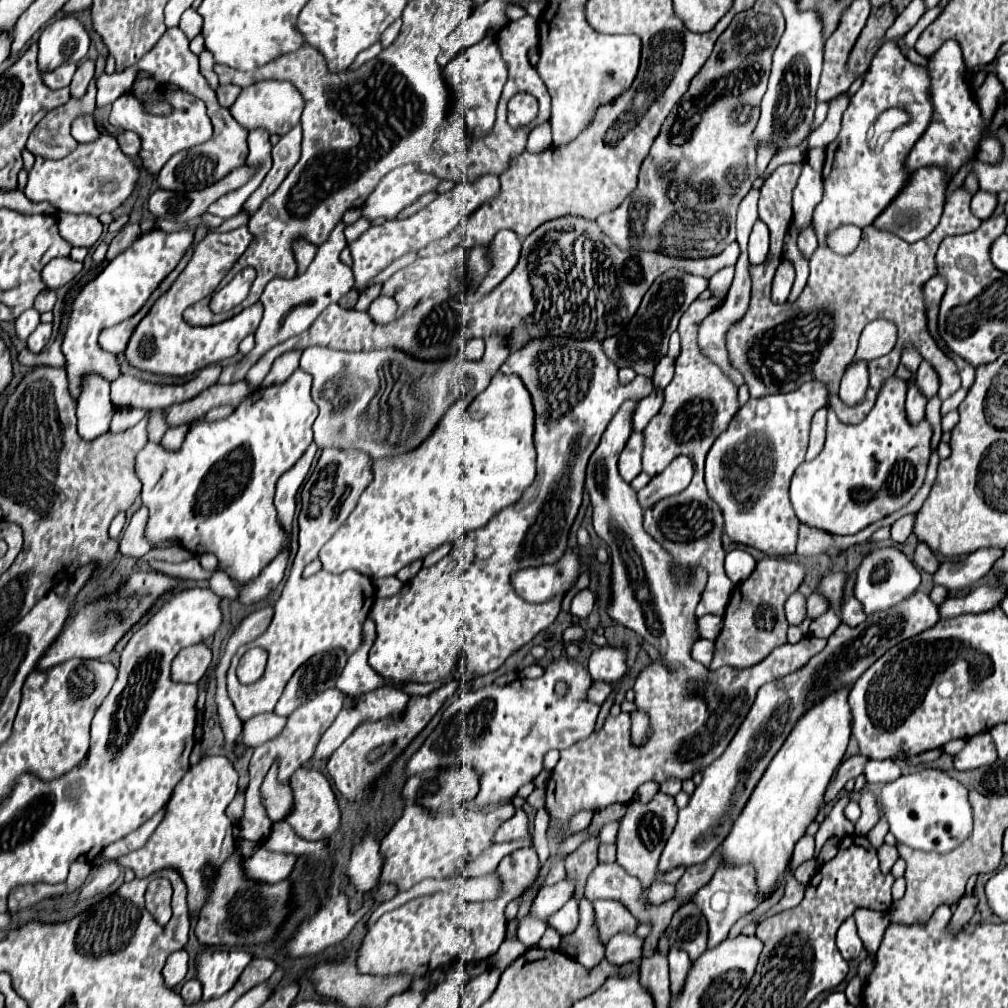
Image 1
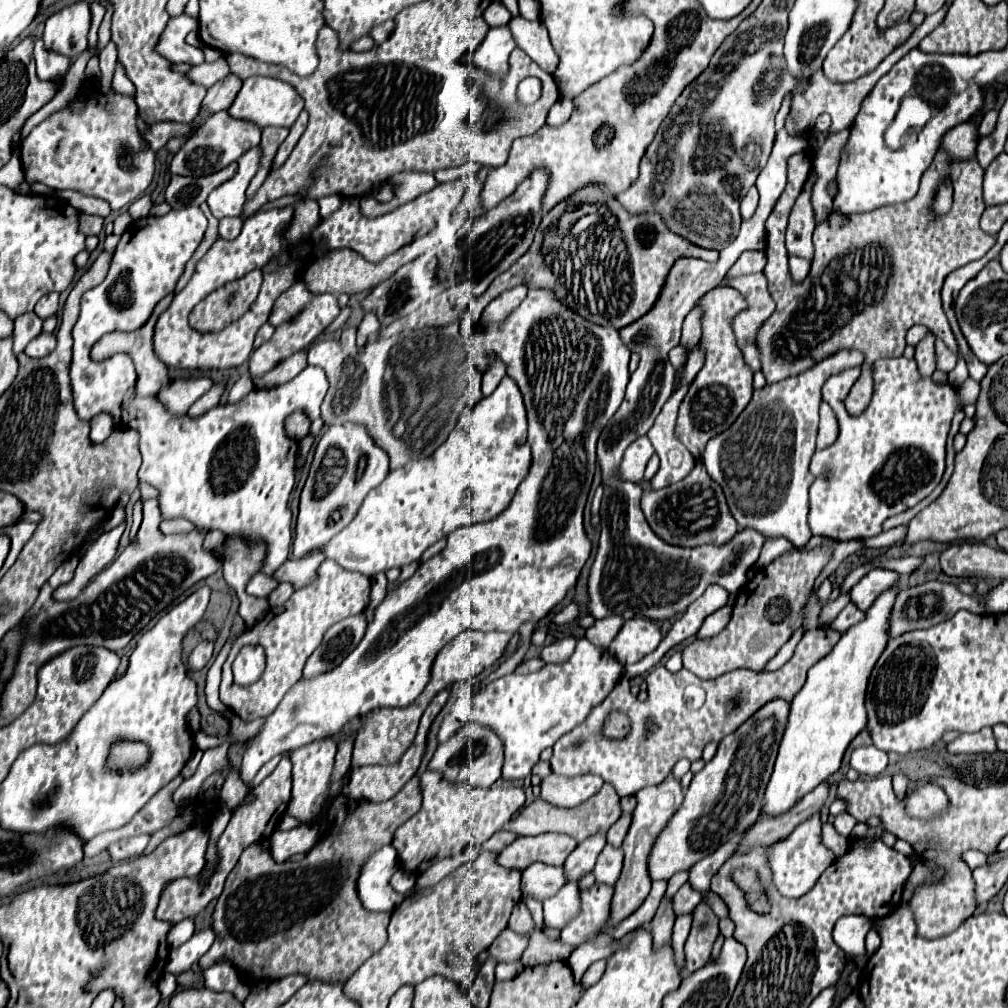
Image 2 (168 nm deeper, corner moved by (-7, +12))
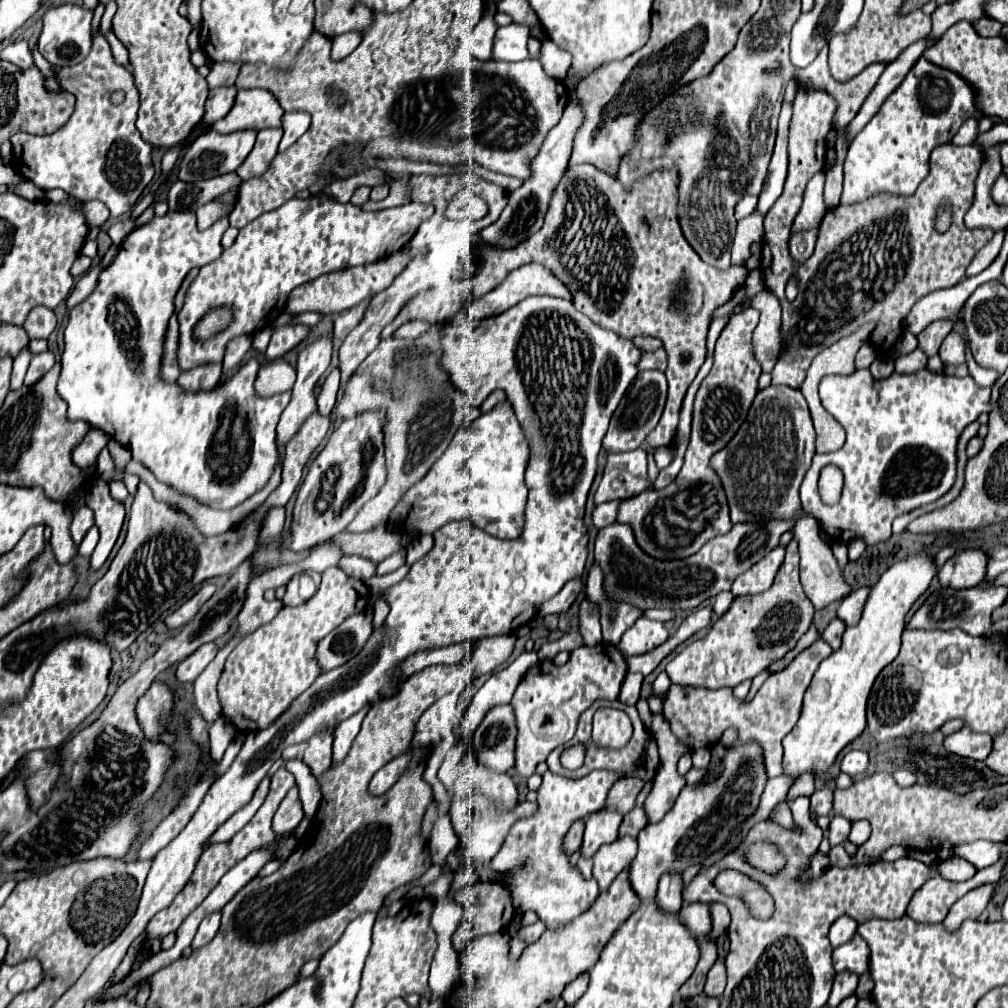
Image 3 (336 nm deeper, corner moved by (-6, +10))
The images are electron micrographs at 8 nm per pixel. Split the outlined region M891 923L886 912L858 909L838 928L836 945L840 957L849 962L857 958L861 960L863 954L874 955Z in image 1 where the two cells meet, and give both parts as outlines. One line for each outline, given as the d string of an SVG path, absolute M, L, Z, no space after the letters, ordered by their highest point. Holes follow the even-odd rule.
M858 909L853 917L856 920L858 936L863 942L865 954L874 955L881 946L886 928L892 923L888 913Z
M854 917L847 918L838 928L836 936L836 945L840 957L845 961L861 960L863 958L864 945L861 938L858 936L858 928Z

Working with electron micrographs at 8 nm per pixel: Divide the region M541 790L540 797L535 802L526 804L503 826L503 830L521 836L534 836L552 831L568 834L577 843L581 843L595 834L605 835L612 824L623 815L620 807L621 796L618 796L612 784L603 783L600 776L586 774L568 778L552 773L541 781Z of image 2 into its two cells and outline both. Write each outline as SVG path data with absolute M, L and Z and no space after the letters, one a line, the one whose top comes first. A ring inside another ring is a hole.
M552 773L541 781L539 799L560 809L574 809L594 796L602 785L603 778L592 774L568 778Z
M603 783L602 788L597 791L590 799L574 809L560 809L553 806L553 803L545 802L545 800L537 799L533 803L526 804L525 807L515 814L513 819L503 826L503 830L510 831L516 835L534 836L540 833L552 831L555 833L564 833L572 836L577 843L595 836L595 834L606 834L608 829L615 824L620 816L623 815L620 807L621 796L618 796L616 789L612 784Z

